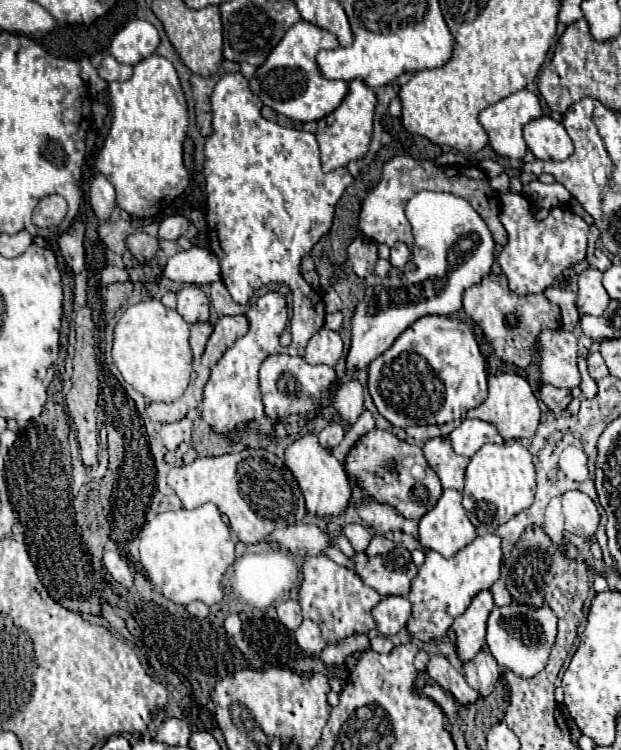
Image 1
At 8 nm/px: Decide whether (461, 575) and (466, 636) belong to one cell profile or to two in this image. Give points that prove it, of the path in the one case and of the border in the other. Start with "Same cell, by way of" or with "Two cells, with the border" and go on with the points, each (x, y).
Two cells, with the border (451, 628), (455, 619), (467, 610), (473, 597), (479, 591), (490, 589)

